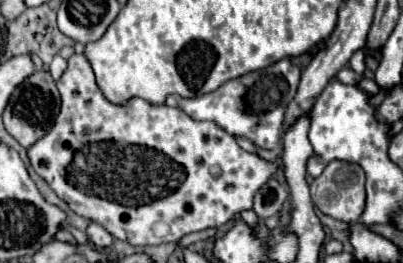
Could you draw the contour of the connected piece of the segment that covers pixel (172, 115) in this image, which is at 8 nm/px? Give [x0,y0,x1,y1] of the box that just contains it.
[27,55,277,247]

